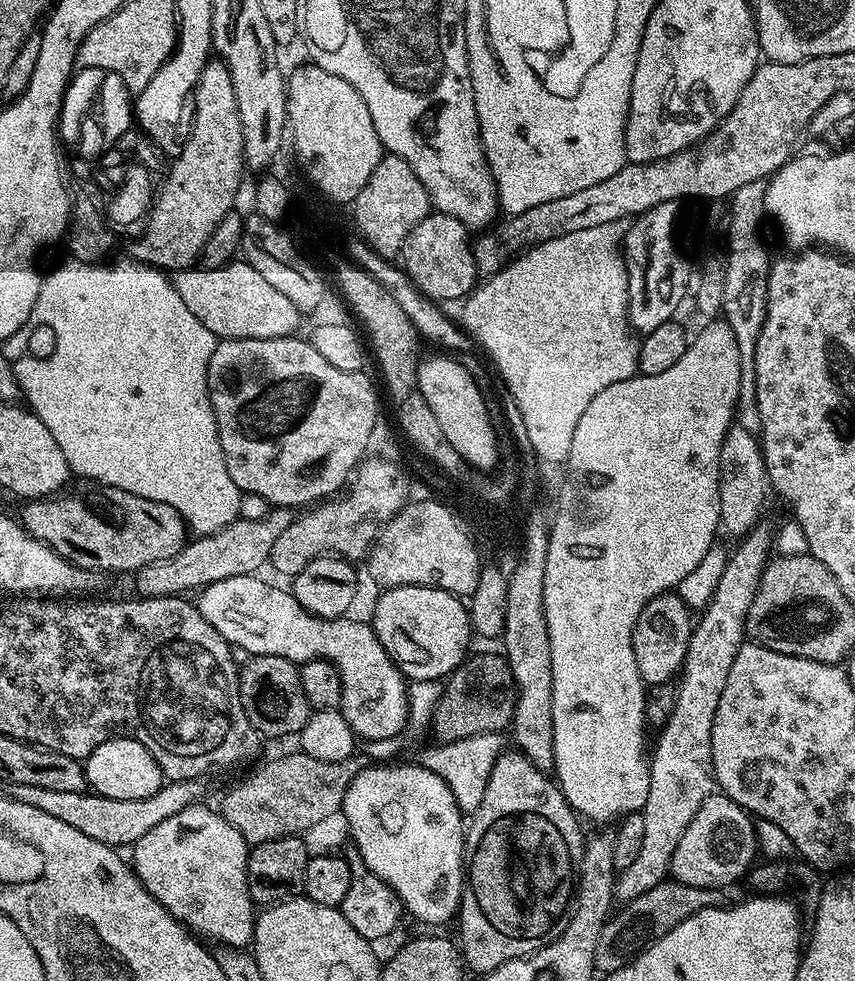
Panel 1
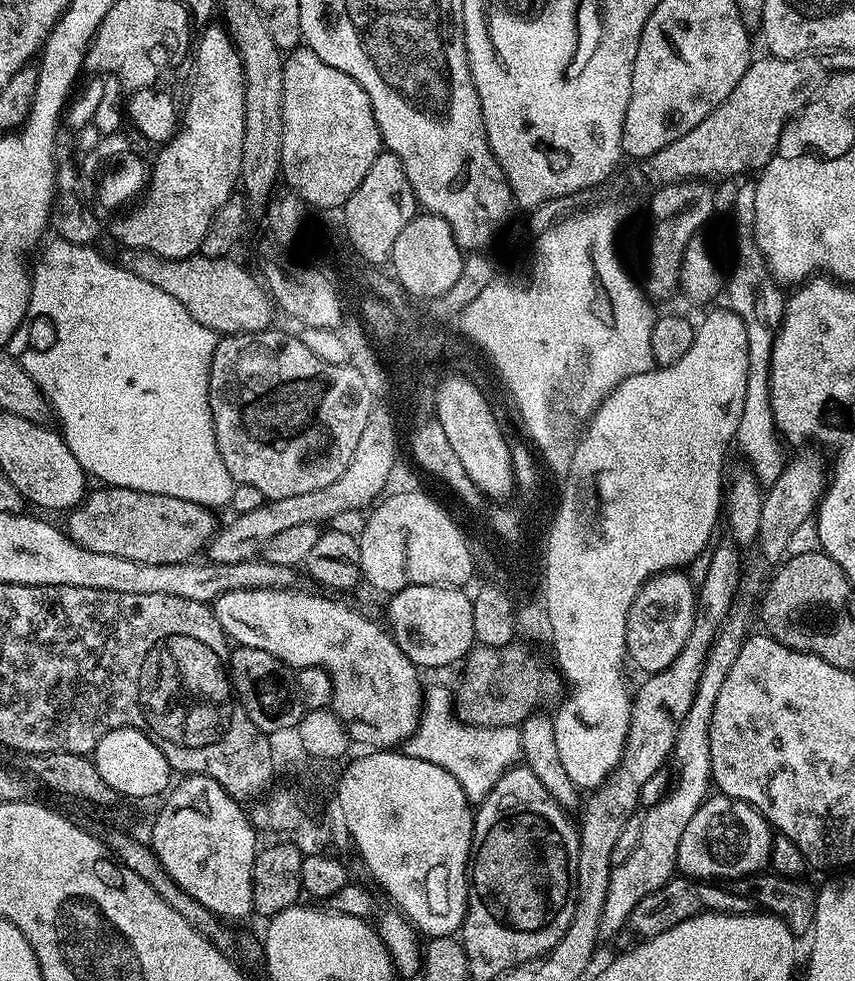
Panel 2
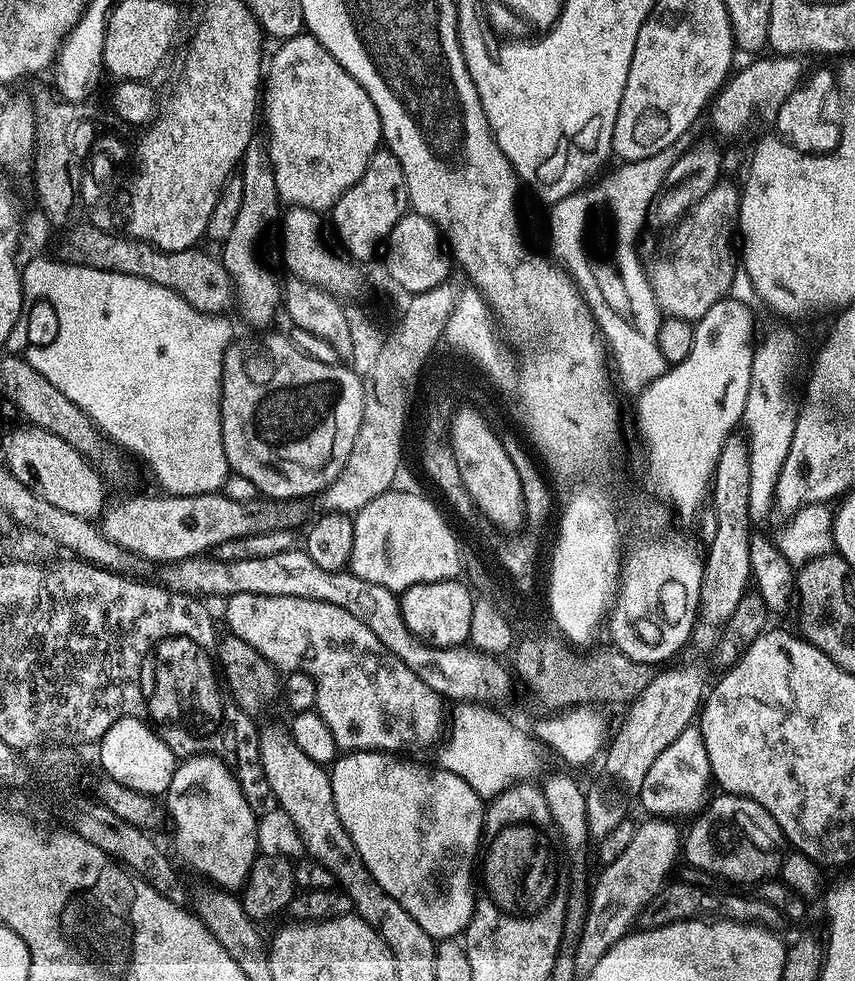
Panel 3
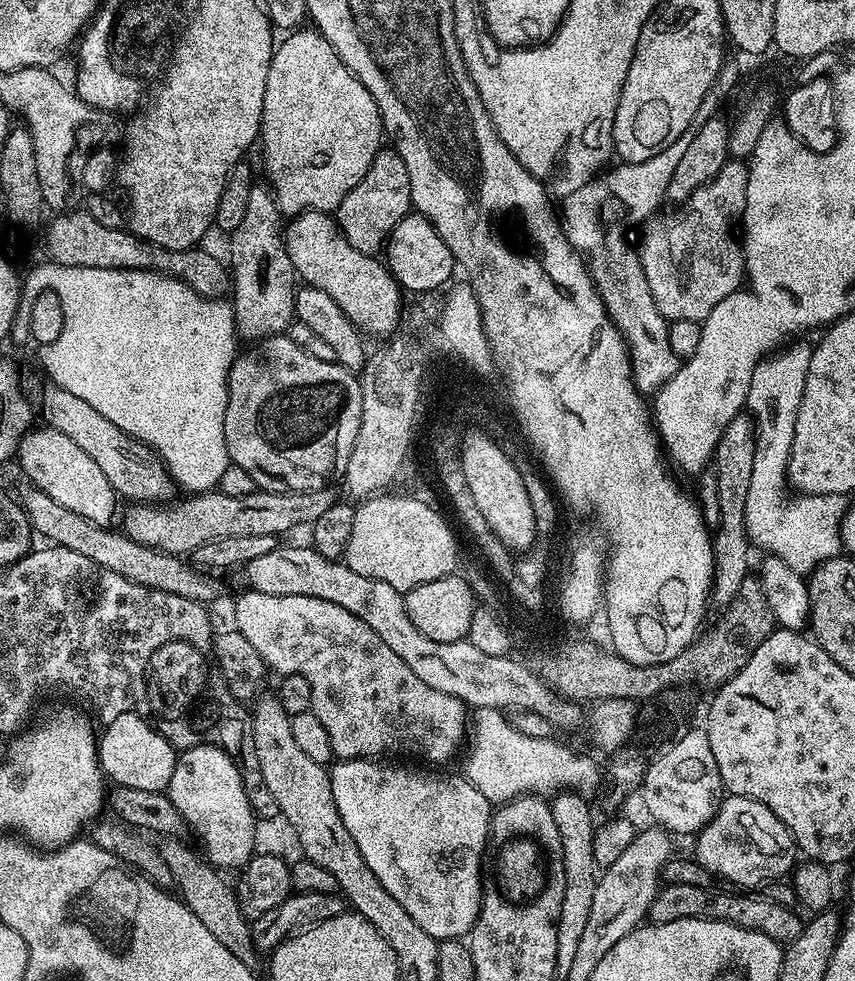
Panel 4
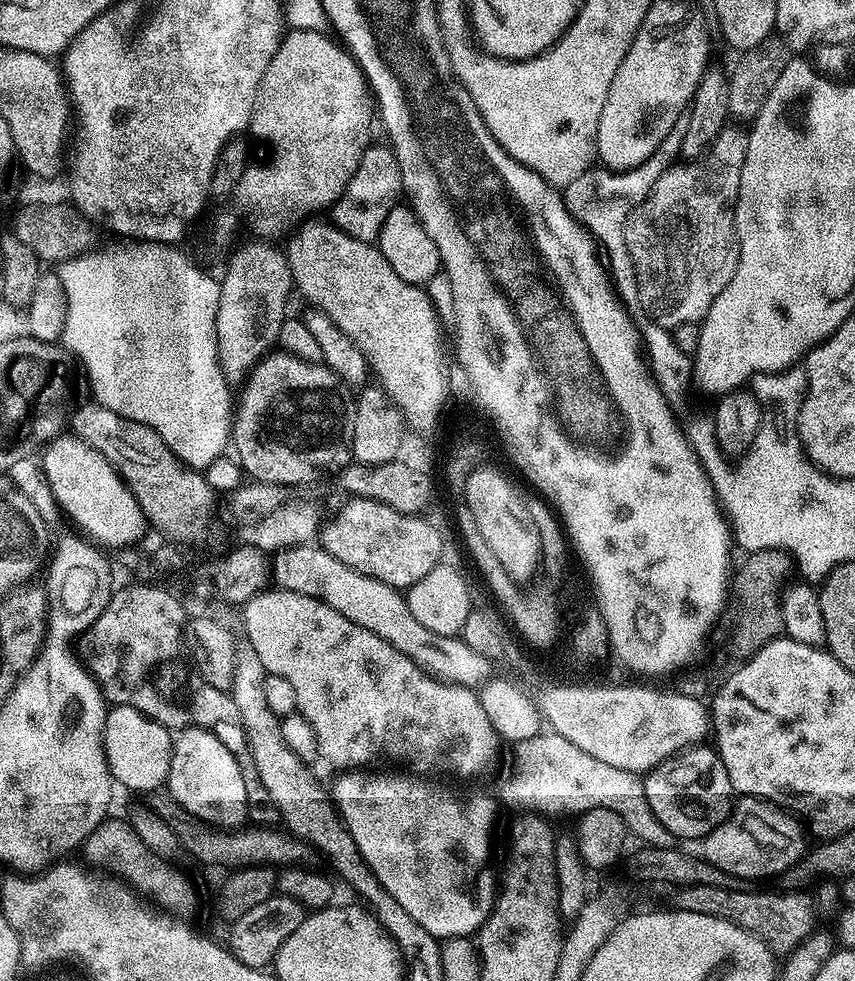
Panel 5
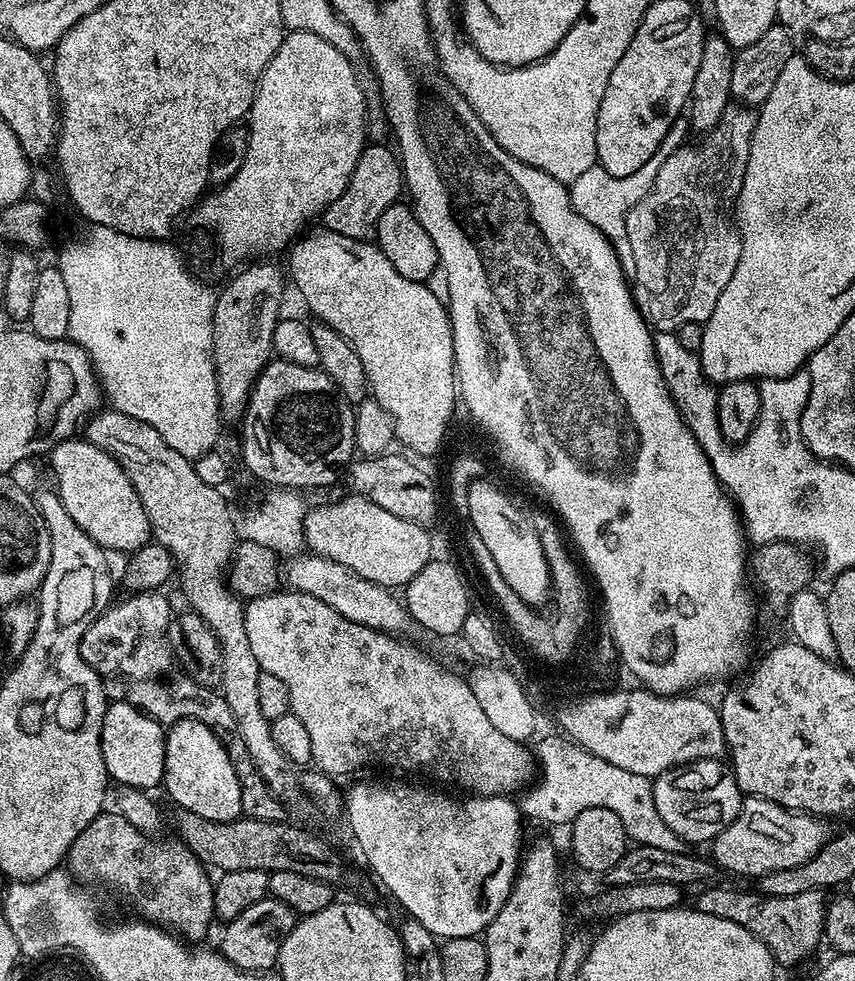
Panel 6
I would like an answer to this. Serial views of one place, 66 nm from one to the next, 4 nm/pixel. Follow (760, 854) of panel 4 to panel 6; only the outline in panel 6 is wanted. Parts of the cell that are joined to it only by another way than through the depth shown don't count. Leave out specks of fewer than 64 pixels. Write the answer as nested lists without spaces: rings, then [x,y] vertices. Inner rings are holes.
[[[749,796],[741,803],[740,812],[711,841],[710,853],[717,869],[728,872],[773,872],[776,868],[793,868],[811,858],[825,842],[826,833],[819,819],[794,812],[761,796]]]

